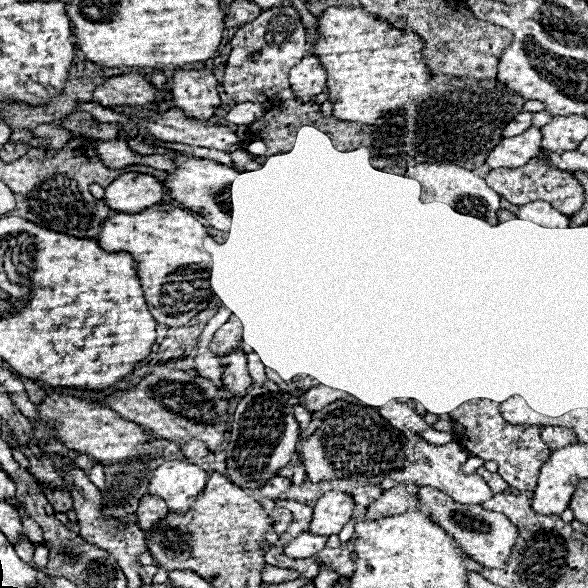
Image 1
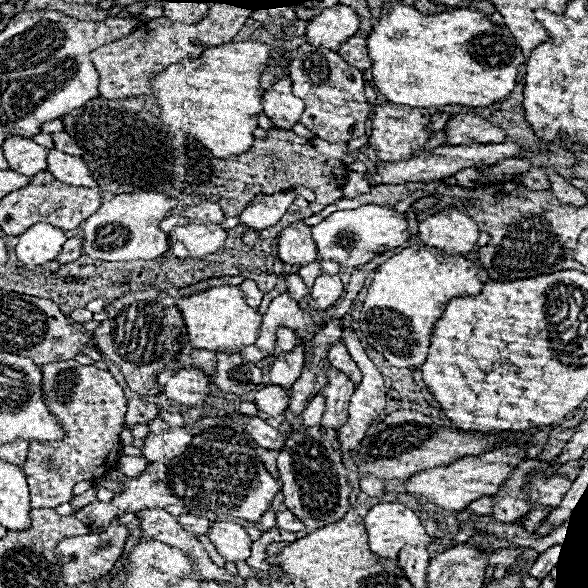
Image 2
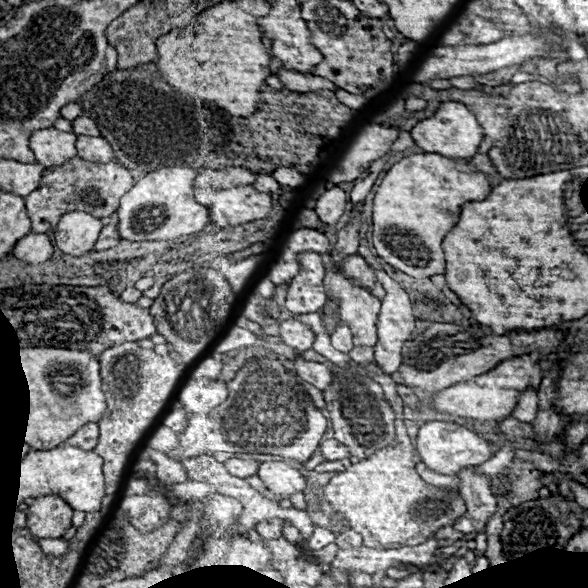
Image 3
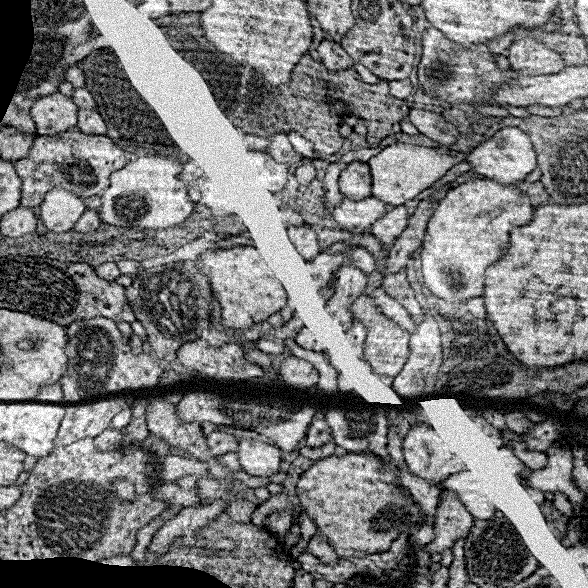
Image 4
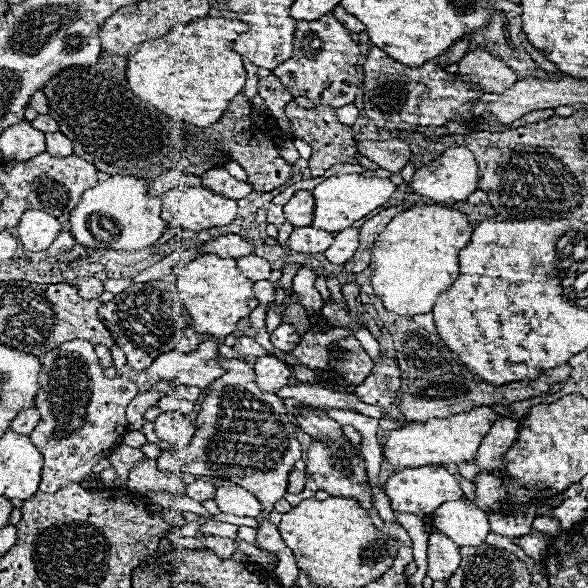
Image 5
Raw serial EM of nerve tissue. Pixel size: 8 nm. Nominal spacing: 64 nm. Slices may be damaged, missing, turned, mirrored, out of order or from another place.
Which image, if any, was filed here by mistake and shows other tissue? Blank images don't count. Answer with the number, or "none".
none

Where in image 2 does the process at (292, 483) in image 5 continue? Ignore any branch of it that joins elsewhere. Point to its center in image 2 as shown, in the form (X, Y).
(285, 520)

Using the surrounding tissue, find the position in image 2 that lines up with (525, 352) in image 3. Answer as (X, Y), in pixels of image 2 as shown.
(489, 450)

